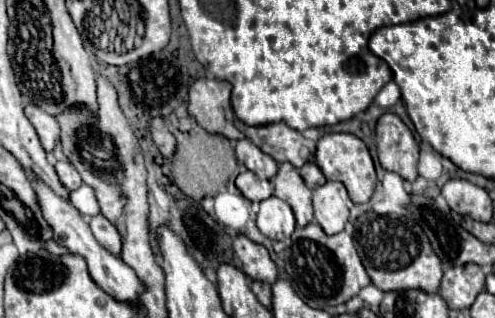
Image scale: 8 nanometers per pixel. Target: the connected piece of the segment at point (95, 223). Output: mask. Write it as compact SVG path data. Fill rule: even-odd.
M102 215L98 217L92 217L90 219L90 229L92 229L92 235L96 237L96 241L108 249L112 255L120 257L120 249L122 249L122 241L120 241L120 235L116 233L116 227Z

